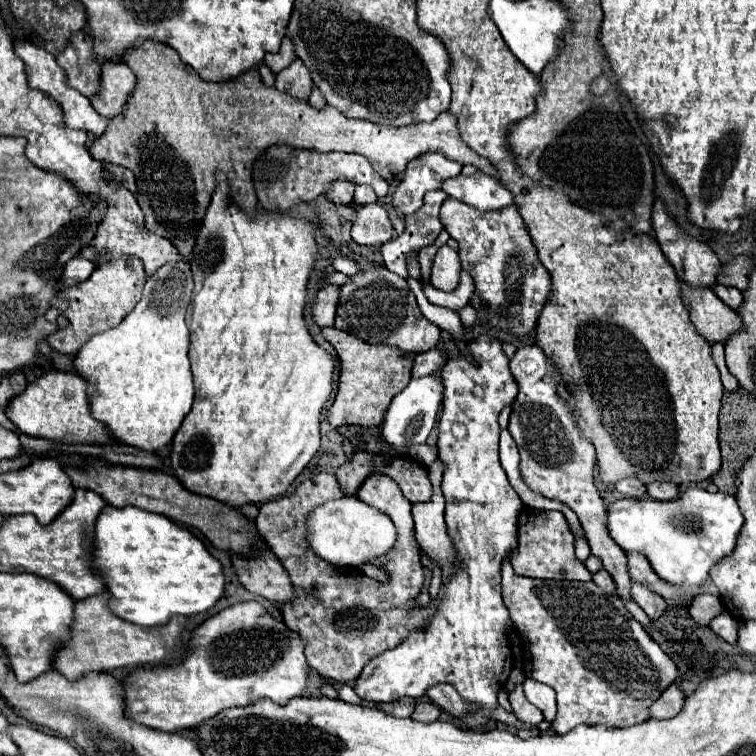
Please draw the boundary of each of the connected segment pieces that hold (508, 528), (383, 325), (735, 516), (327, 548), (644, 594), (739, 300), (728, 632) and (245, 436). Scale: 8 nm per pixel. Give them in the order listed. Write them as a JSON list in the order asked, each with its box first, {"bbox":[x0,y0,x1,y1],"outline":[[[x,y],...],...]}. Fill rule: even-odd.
[{"bbox":[355,336,523,726],"outline":[[[477,336],[467,342],[463,348],[465,354],[471,356],[471,362],[461,354],[461,358],[449,358],[441,370],[443,382],[443,412],[439,420],[439,438],[437,438],[437,454],[445,466],[441,490],[447,500],[445,522],[449,528],[449,536],[457,550],[457,572],[443,586],[443,598],[439,600],[439,608],[427,624],[425,630],[411,632],[403,644],[393,650],[385,650],[385,654],[375,656],[361,672],[355,684],[355,692],[361,700],[367,702],[395,702],[403,696],[418,699],[439,682],[447,682],[455,686],[455,690],[477,706],[471,714],[461,720],[469,726],[483,726],[491,722],[491,712],[497,708],[497,692],[505,686],[509,672],[513,668],[511,646],[507,642],[507,630],[511,624],[509,612],[501,598],[501,564],[509,558],[517,544],[517,518],[523,508],[521,498],[511,488],[505,470],[499,462],[499,412],[511,404],[517,396],[517,382],[509,370],[509,358],[501,350],[499,340],[491,340],[491,336]]]},{"bbox":[335,254,441,354],"outline":[[[353,254],[351,258],[359,264],[361,272],[349,276],[349,280],[339,286],[335,328],[345,330],[369,344],[387,344],[405,352],[419,354],[435,348],[441,330],[421,314],[407,280],[387,268],[381,268],[379,264],[369,262],[361,254]]]},{"bbox":[607,486,743,594],"outline":[[[689,486],[679,498],[667,502],[623,498],[607,506],[607,530],[617,546],[625,552],[645,554],[663,580],[695,594],[709,576],[709,568],[735,548],[741,526],[743,514],[735,496],[711,494],[697,486]]]},{"bbox":[309,496,397,568],"outline":[[[345,496],[339,500],[325,502],[309,516],[311,548],[319,552],[323,560],[335,566],[359,568],[361,564],[373,562],[375,558],[389,554],[395,548],[395,540],[397,540],[397,530],[393,520],[355,496]]]},{"bbox":[631,582,667,620],"outline":[[[633,582],[633,586],[631,586],[631,596],[647,612],[647,616],[651,620],[659,620],[661,614],[665,612],[665,608],[667,608],[667,604],[665,604],[665,600],[661,596],[657,596],[655,592],[647,590],[645,586],[641,586],[637,582]]]},{"bbox":[713,284,743,310],"outline":[[[717,284],[717,286],[713,288],[713,292],[715,292],[729,308],[733,308],[733,310],[737,310],[737,308],[743,304],[743,294],[741,294],[741,290],[737,290],[737,288],[729,288],[729,286]]]},{"bbox":[709,612,737,644],"outline":[[[729,612],[717,614],[717,616],[709,622],[709,628],[711,628],[717,636],[721,636],[725,642],[737,644],[737,620],[735,620]]]},{"bbox":[171,172,333,508],"outline":[[[217,172],[217,176],[219,176],[219,186],[215,188],[215,194],[211,198],[203,226],[197,236],[197,246],[189,260],[193,280],[195,280],[195,290],[193,290],[191,304],[187,310],[187,326],[189,326],[189,336],[191,336],[189,360],[191,360],[191,372],[193,372],[193,380],[195,380],[195,402],[193,402],[191,412],[185,416],[179,432],[173,438],[171,468],[175,470],[175,476],[181,480],[181,484],[189,492],[205,494],[205,496],[225,502],[233,508],[239,508],[243,504],[263,504],[275,496],[283,496],[287,492],[287,488],[291,486],[291,482],[301,474],[301,470],[309,464],[309,460],[319,450],[319,416],[321,416],[323,404],[327,402],[327,398],[333,390],[331,388],[333,356],[313,342],[313,338],[305,326],[305,318],[303,318],[307,282],[309,282],[309,274],[313,270],[313,262],[317,258],[313,226],[303,218],[271,214],[265,210],[259,210],[255,218],[249,218],[235,204],[229,202],[227,182],[223,182],[221,172]]]}]

